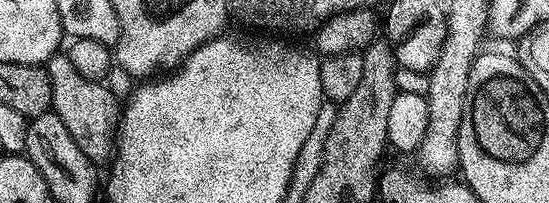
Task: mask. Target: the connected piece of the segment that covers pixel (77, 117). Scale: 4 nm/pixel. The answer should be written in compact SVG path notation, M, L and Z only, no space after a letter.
M58 54L47 61L47 71L51 78L51 111L67 126L67 134L75 138L75 146L87 154L94 165L101 166L105 159L115 152L115 141L119 135L119 121L123 111L119 98L100 80L83 78L69 61L68 55Z

